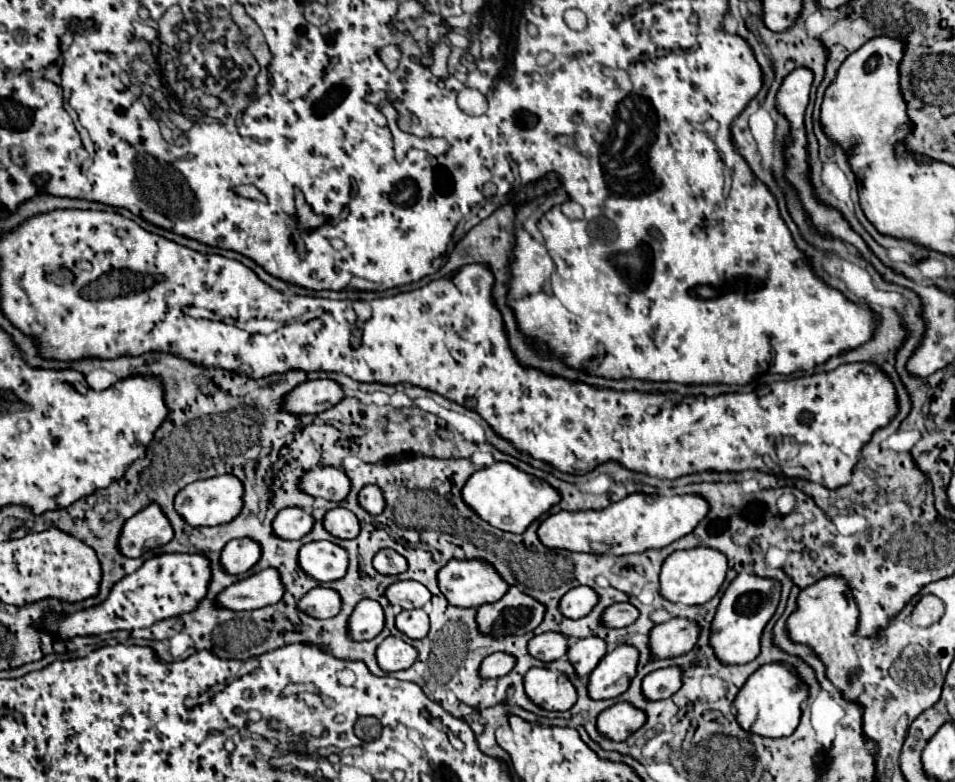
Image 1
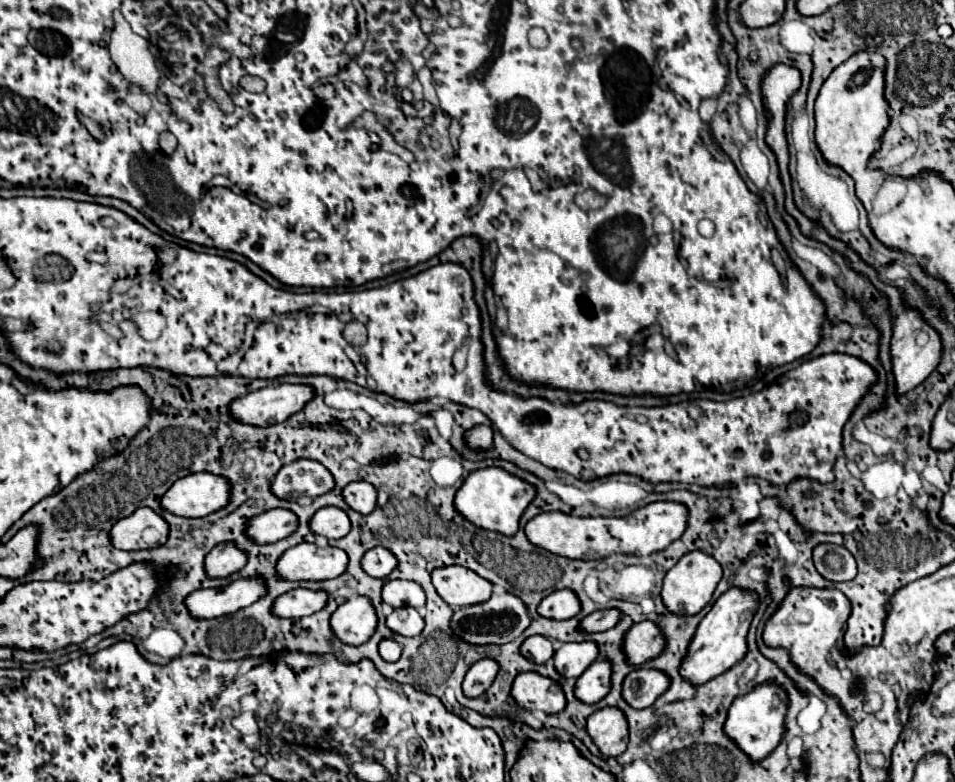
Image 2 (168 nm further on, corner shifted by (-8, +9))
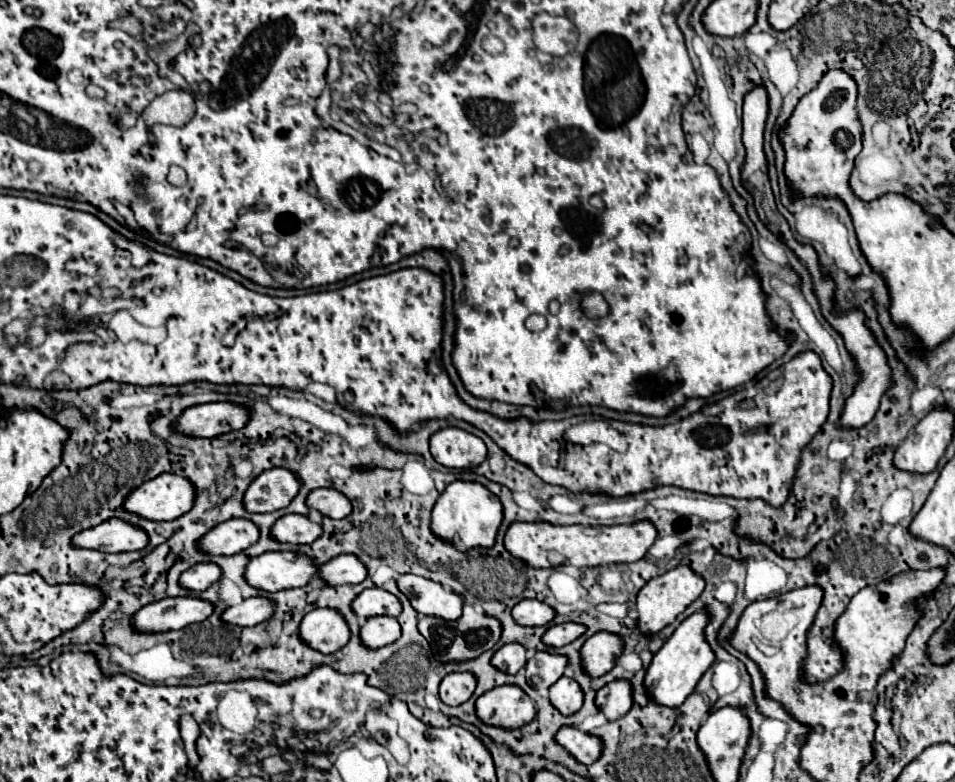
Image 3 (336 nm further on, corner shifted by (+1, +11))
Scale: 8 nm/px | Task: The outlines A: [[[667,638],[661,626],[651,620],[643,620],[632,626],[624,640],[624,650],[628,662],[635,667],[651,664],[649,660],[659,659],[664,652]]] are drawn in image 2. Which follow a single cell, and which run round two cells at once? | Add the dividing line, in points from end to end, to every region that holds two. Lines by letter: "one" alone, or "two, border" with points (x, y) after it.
A: one

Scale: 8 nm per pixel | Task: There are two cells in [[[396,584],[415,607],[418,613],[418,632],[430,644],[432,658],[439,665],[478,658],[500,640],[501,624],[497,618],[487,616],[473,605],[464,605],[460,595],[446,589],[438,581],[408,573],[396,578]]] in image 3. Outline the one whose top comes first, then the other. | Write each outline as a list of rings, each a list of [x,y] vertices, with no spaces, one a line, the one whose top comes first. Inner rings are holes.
[[[408,573],[396,578],[396,584],[410,598],[418,615],[453,621],[462,614],[463,598],[438,581]]]
[[[463,605],[458,620],[446,621],[434,616],[418,615],[418,632],[430,644],[430,652],[434,661],[440,664],[452,664],[478,658],[480,654],[491,650],[500,640],[501,624],[497,618],[474,608]]]

